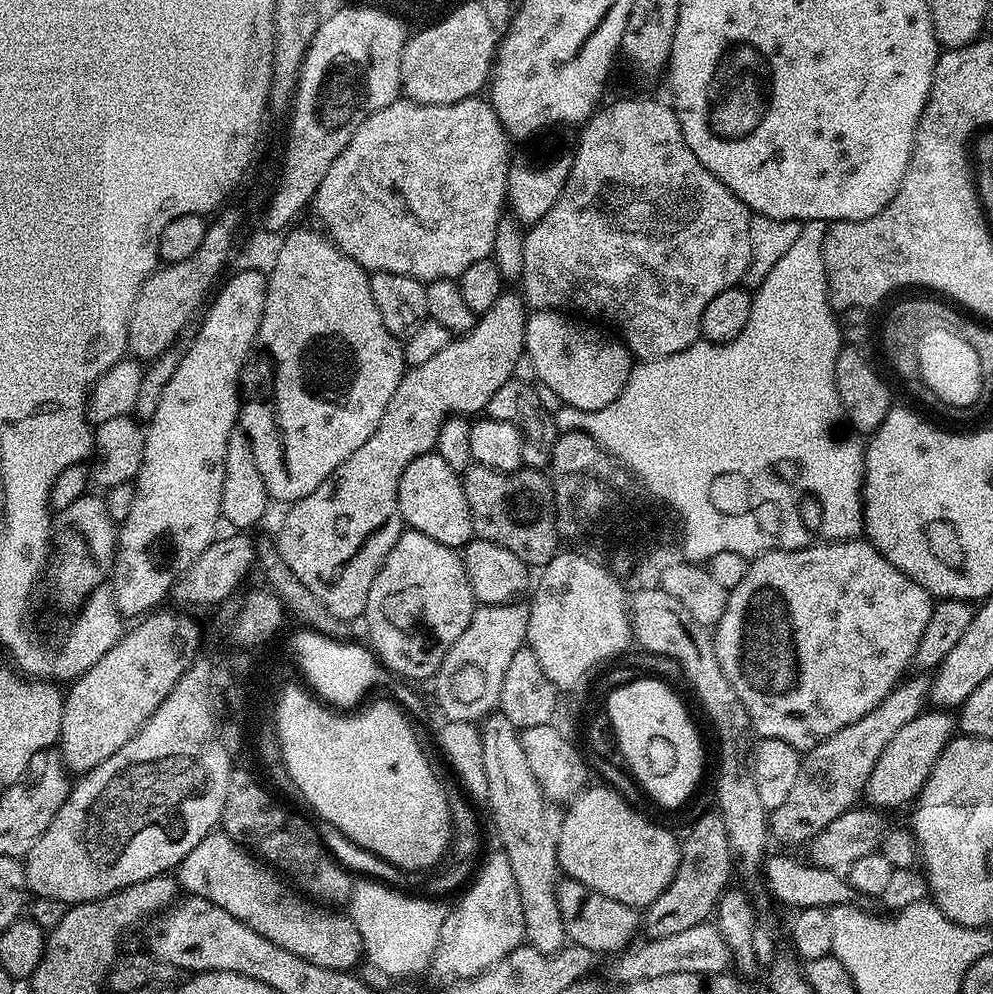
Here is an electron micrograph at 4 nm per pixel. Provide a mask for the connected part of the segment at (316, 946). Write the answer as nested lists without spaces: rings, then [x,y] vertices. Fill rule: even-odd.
[[[222,830],[212,831],[209,836],[202,838],[202,842],[198,842],[198,846],[194,846],[194,850],[190,850],[190,854],[186,854],[178,866],[178,884],[185,893],[205,896],[210,902],[222,906],[234,918],[246,922],[250,930],[258,930],[258,934],[278,942],[282,950],[290,950],[290,954],[298,954],[298,958],[306,958],[306,962],[314,962],[314,966],[347,972],[355,969],[355,964],[364,956],[362,938],[352,919],[347,915],[339,916],[336,913],[339,911],[329,910],[297,894],[275,871],[265,867],[253,853],[235,844]]]

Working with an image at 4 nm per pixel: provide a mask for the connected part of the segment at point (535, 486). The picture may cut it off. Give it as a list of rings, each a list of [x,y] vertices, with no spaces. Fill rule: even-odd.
[[[473,462],[462,473],[462,479],[466,502],[470,506],[472,530],[479,539],[494,542],[510,550],[510,554],[518,554],[522,563],[529,566],[543,566],[556,556],[562,544],[560,531],[556,528],[556,499],[552,481],[541,469],[522,466],[516,472],[499,472]]]

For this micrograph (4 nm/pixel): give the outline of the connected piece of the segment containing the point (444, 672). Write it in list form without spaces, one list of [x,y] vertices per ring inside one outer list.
[[[522,602],[507,604],[481,604],[470,618],[470,626],[462,630],[458,642],[450,646],[450,654],[442,658],[442,666],[434,677],[436,684],[436,704],[440,707],[441,717],[444,720],[458,722],[480,722],[485,719],[499,705],[502,694],[502,677],[514,659],[514,654],[525,647],[528,639],[528,604]]]

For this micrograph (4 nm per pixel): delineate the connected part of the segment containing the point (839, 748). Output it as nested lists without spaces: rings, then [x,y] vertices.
[[[924,674],[916,675],[920,676],[907,677],[897,684],[870,714],[838,729],[801,757],[791,791],[769,817],[769,829],[775,839],[786,844],[805,845],[861,799],[886,743],[906,722],[913,721],[925,709],[931,679]]]

